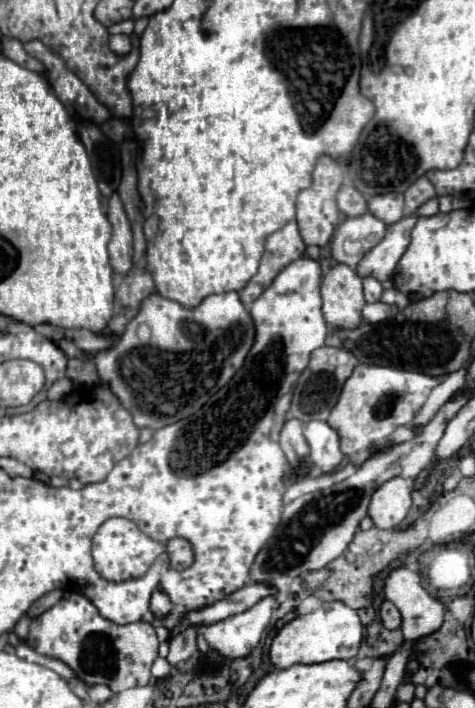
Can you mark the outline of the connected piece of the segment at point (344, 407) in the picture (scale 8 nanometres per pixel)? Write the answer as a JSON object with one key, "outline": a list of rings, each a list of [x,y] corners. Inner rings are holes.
{"outline":[[[358,364],[350,380],[346,380],[342,394],[328,418],[328,424],[340,434],[342,452],[348,458],[352,458],[356,452],[372,446],[374,442],[386,440],[398,426],[412,422],[412,418],[424,406],[432,388],[444,380],[446,374],[428,376],[422,372],[412,372],[402,368]]]}

